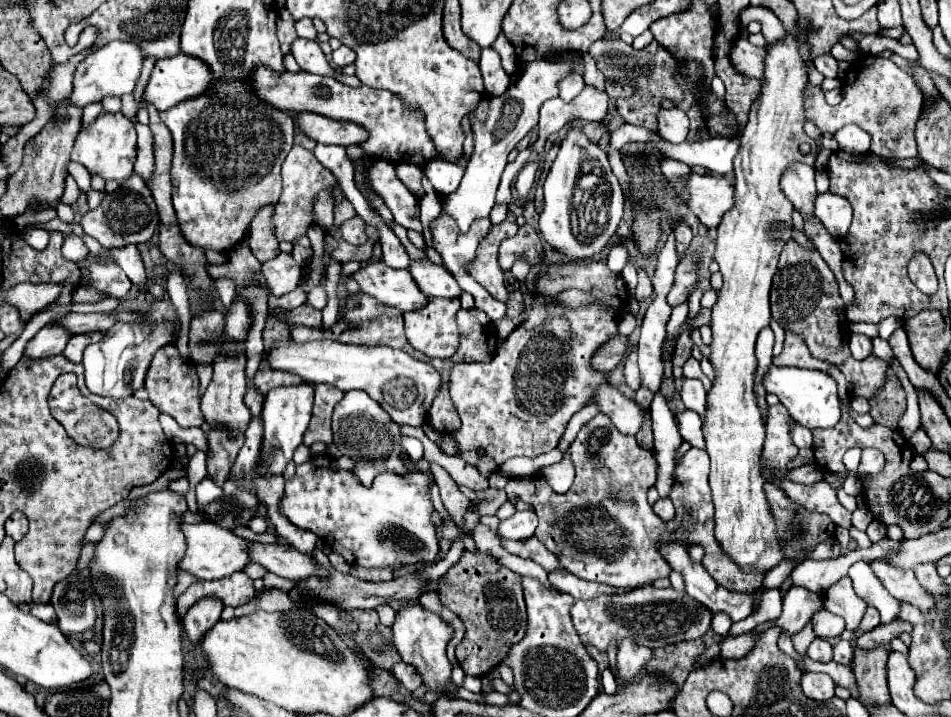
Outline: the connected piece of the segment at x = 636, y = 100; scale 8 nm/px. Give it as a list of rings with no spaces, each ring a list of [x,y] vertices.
[[[599,39],[589,47],[589,51],[603,75],[613,75],[613,79],[621,79],[623,83],[633,83],[637,87],[637,95],[631,99],[617,99],[617,109],[627,123],[653,131],[657,127],[657,111],[661,109],[661,101],[667,99],[678,103],[683,100],[683,91],[675,81],[677,61],[657,41],[651,41],[641,51],[635,51],[621,39]]]

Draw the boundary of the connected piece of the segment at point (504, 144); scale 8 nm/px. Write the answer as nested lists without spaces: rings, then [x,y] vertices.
[[[583,57],[565,59],[565,63],[553,61],[533,61],[529,63],[521,77],[499,97],[485,95],[479,105],[469,113],[469,123],[473,131],[473,155],[467,163],[465,175],[455,193],[447,195],[445,211],[453,215],[461,231],[467,231],[473,219],[489,217],[491,207],[495,205],[495,193],[501,181],[501,173],[507,165],[507,155],[517,147],[517,143],[537,125],[541,105],[559,95],[559,81],[571,73],[583,75],[585,63]]]

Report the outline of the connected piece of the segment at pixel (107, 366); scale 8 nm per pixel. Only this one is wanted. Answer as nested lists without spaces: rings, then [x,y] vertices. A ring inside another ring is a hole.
[[[161,299],[149,305],[147,311],[141,313],[139,323],[115,323],[109,329],[109,339],[99,343],[91,343],[83,355],[85,367],[85,383],[87,389],[95,395],[111,397],[111,399],[127,399],[137,389],[143,389],[145,375],[151,365],[153,355],[165,347],[173,345],[181,331],[181,319],[177,315],[171,299]]]

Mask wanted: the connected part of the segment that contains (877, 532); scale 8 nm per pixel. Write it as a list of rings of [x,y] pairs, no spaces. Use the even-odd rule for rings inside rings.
[[[875,519],[875,521],[871,521],[871,523],[869,523],[869,527],[867,527],[867,535],[869,535],[869,539],[871,539],[873,543],[881,541],[881,539],[885,537],[885,533],[887,533],[887,527],[885,527],[883,523],[879,523],[877,519]]]

